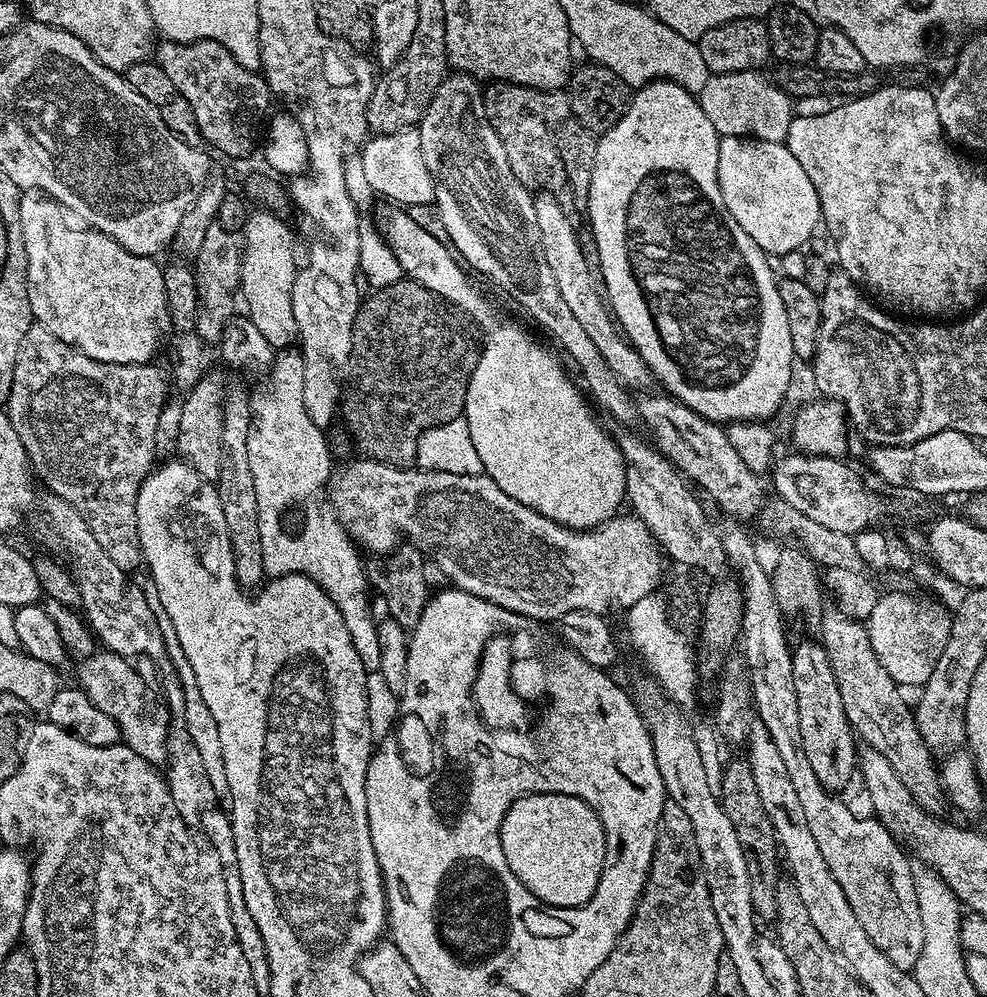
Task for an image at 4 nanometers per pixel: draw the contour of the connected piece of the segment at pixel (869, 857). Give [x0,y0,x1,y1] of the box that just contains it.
[723,519,922,969]

